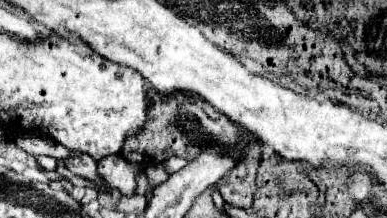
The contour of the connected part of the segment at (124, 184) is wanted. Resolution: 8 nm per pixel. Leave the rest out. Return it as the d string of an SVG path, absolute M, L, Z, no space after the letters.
M120 153L118 155L110 155L110 157L104 157L98 163L100 177L108 185L116 187L122 195L128 195L128 197L132 197L136 193L136 177L138 177L140 171L142 171L140 165L128 163L126 157L122 157Z

